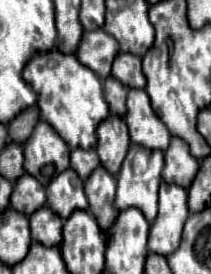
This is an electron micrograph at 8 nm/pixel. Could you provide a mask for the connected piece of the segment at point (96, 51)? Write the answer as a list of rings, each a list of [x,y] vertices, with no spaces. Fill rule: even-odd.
[[[103,29],[85,31],[75,51],[79,61],[83,61],[83,65],[87,65],[89,69],[95,69],[95,73],[99,73],[101,79],[111,75],[111,61],[117,53],[119,43]]]

